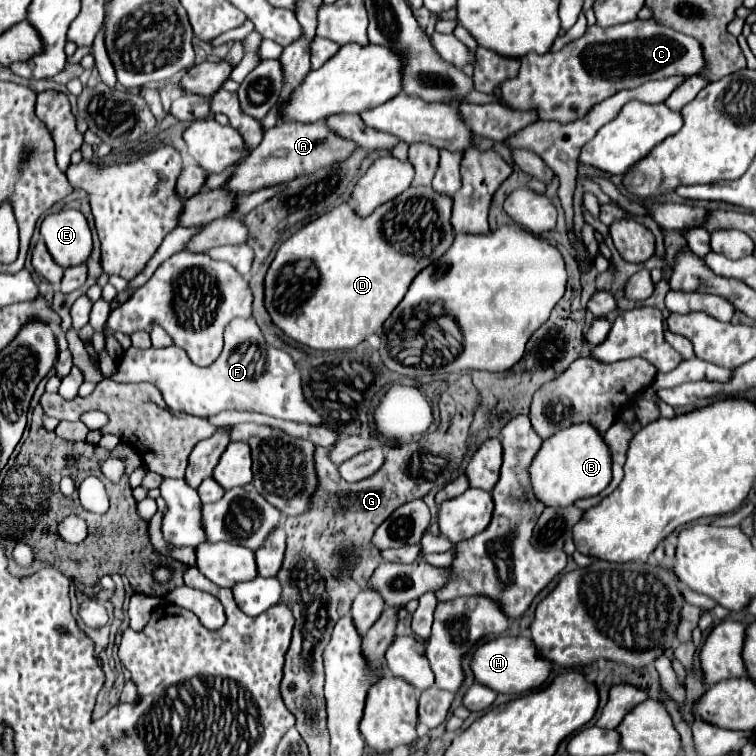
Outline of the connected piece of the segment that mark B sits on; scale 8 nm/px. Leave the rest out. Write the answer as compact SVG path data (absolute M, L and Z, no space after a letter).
M592 423L572 425L542 443L542 449L532 461L530 475L536 497L546 503L546 507L568 507L576 499L592 497L606 489L612 479L612 453Z

